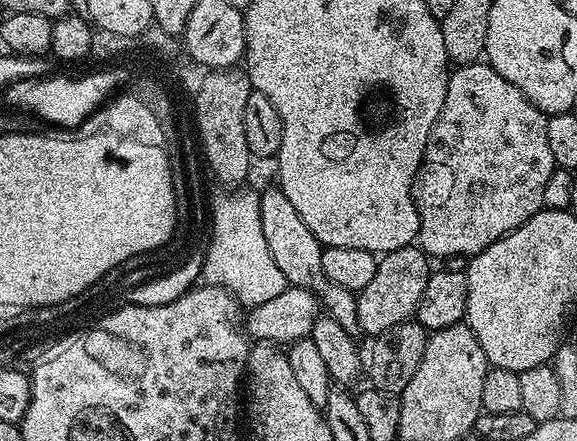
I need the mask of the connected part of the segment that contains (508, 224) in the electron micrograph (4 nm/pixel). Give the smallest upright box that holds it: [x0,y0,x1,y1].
[414,62,554,257]

